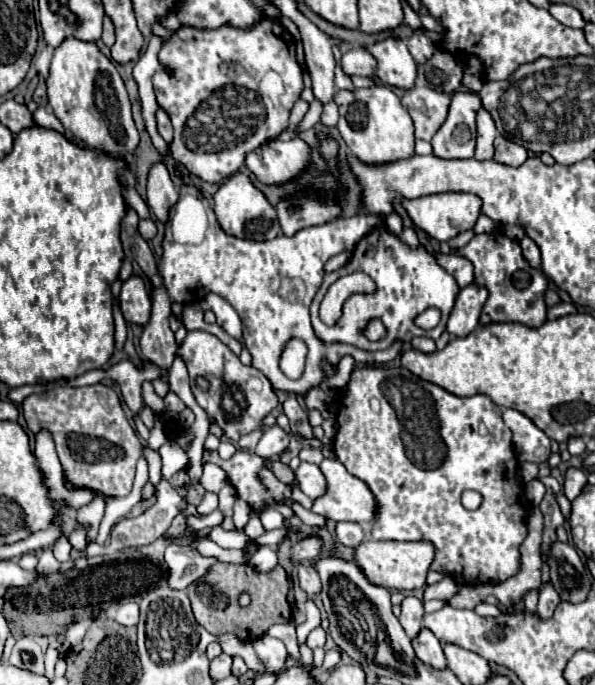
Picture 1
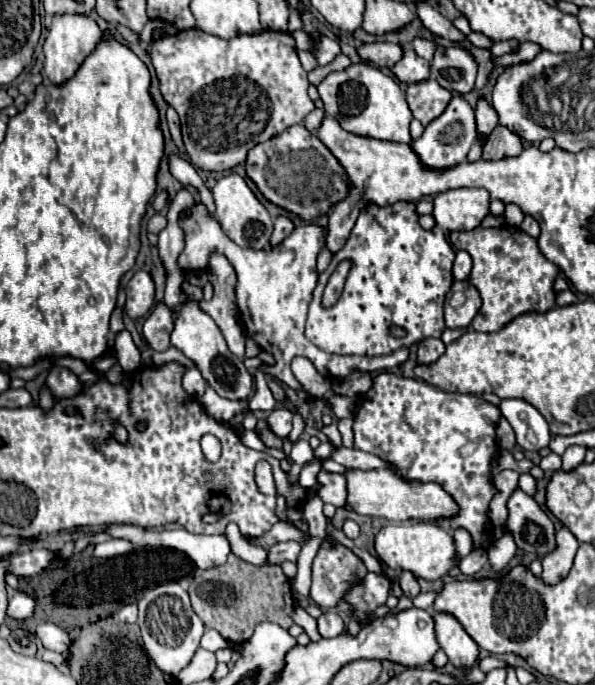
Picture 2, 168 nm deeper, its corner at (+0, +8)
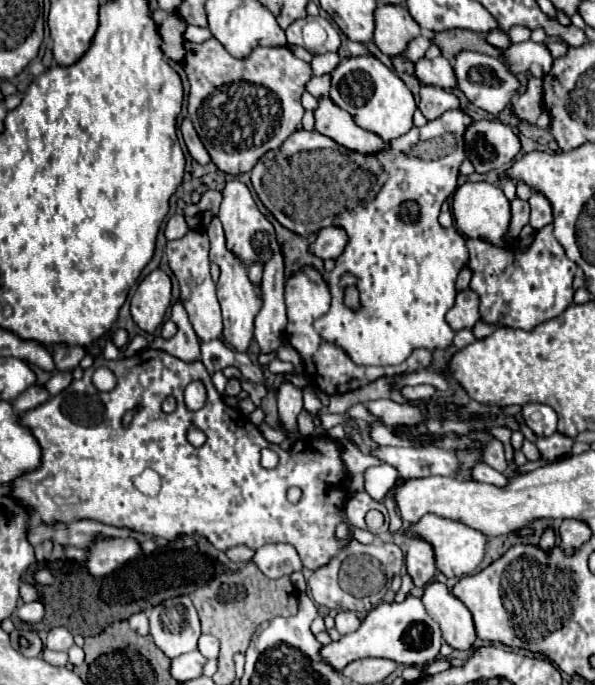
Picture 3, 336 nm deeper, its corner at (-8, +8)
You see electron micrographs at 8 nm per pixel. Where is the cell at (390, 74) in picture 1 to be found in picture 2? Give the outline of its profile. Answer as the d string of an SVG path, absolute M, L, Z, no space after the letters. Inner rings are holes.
M407 47L405 57L393 67L393 73L403 83L419 83L429 79L429 61L425 61L411 47Z

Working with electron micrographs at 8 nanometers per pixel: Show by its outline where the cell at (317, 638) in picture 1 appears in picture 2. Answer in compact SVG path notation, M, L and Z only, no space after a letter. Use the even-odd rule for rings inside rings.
M325 611L319 619L319 633L321 637L337 637L345 631L345 625L343 625L343 619L335 613L335 611Z

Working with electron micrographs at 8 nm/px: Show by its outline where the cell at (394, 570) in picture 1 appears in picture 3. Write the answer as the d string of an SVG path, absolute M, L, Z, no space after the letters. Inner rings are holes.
M437 515L421 517L417 523L405 529L405 535L423 539L433 547L435 565L445 577L463 577L463 575L473 573L473 569L481 563L485 547L487 547L487 537L481 531L463 527L463 523L455 523L451 519L439 519Z

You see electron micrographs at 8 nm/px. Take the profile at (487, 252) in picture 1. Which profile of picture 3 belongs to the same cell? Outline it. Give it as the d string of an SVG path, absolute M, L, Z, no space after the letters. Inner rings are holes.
M547 225L535 233L535 239L529 247L519 247L513 239L505 239L505 245L499 247L491 241L485 239L467 239L465 241L469 249L469 265L473 269L473 279L471 279L471 289L479 295L481 299L481 321L495 325L495 327L511 327L511 329L523 329L531 331L535 325L549 321L557 315L561 315L571 303L573 303L573 275L577 265L567 259L563 247L553 237L553 225Z

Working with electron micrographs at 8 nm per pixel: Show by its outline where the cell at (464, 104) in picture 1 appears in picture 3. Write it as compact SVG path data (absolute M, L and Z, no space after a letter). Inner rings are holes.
M451 109L423 127L413 127L409 133L391 141L391 151L383 155L363 157L347 151L333 139L297 129L279 149L267 151L251 171L251 183L263 205L275 219L297 235L313 235L317 229L339 225L345 227L349 243L335 259L335 269L329 273L331 309L315 321L315 331L321 341L341 347L359 365L399 365L413 349L445 349L451 345L455 331L445 321L447 311L455 303L455 279L459 269L469 261L465 237L455 229L439 225L439 207L455 191L459 165L465 159L465 131L473 119L463 109ZM405 201L419 205L415 221L403 221L401 207ZM355 277L355 287L361 295L359 309L343 305L343 289Z

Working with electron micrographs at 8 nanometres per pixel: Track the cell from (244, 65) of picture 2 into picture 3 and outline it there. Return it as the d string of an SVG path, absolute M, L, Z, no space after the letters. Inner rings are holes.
M217 39L183 43L189 53L181 61L189 79L187 111L193 127L223 173L239 175L255 167L261 155L277 149L303 119L301 95L313 77L311 65L293 55L287 45L255 47L243 59L233 57Z

